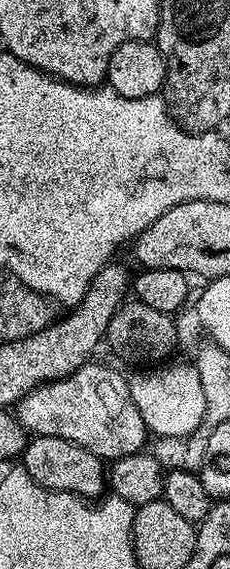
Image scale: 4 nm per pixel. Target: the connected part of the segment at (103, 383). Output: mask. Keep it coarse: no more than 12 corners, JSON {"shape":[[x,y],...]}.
{"shape":[[87,364],[16,403],[23,430],[97,458],[143,449],[127,375]]}

